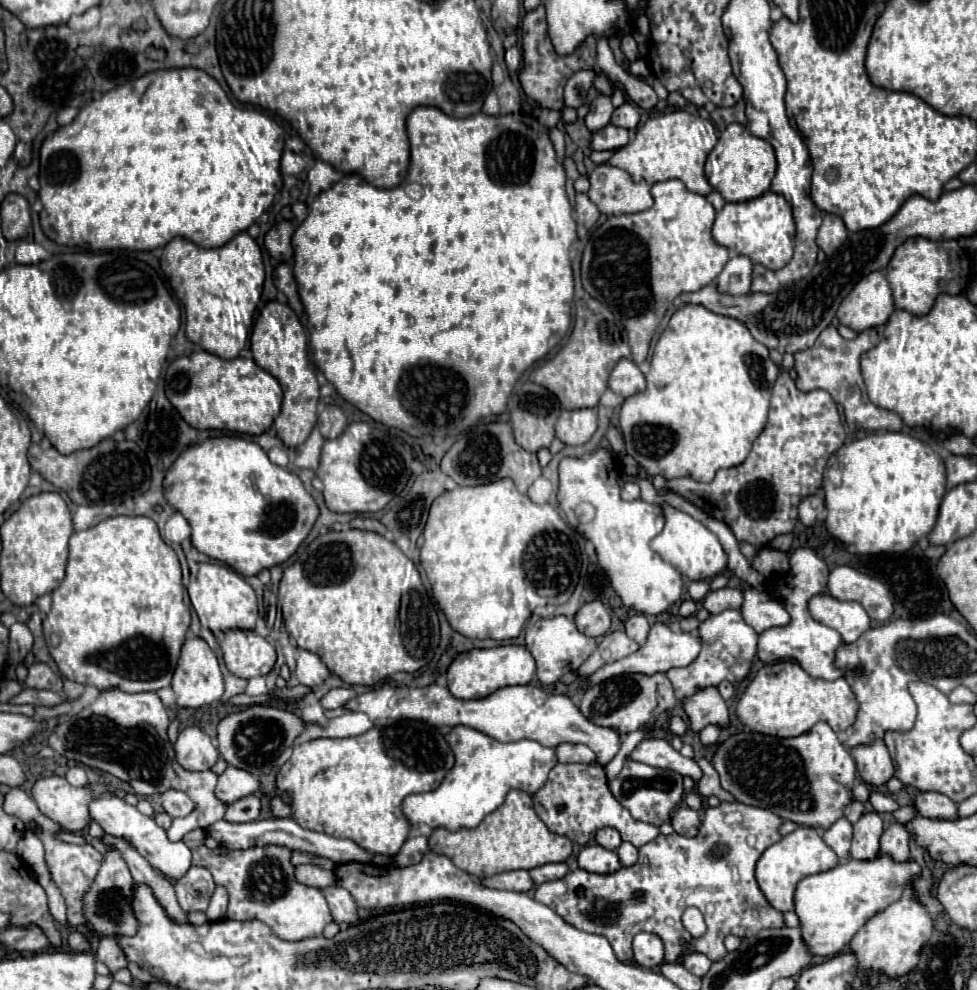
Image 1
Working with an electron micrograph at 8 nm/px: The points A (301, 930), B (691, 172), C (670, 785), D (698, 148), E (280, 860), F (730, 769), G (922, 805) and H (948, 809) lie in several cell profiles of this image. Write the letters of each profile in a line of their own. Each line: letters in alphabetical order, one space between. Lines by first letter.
A E
B D
C
F
G H

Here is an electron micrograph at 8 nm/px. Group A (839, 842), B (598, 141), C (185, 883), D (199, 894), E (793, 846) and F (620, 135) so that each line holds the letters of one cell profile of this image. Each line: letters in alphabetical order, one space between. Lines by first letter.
A
B F
C D
E

